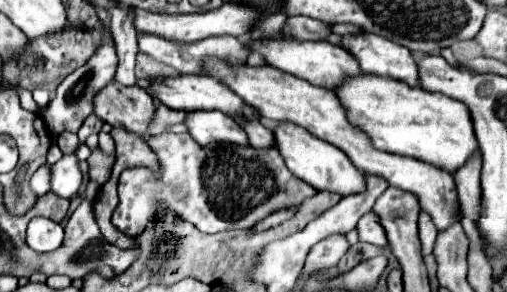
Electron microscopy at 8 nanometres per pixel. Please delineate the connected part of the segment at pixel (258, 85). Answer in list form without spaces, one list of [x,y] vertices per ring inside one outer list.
[[[206,59],[204,65],[208,69],[208,75],[216,75],[220,81],[224,81],[232,91],[236,91],[236,95],[240,95],[248,105],[252,105],[260,113],[260,117],[272,121],[290,121],[294,125],[310,129],[316,137],[342,149],[350,157],[350,161],[364,173],[384,177],[390,187],[414,193],[418,197],[420,209],[432,217],[438,231],[448,229],[458,219],[458,193],[454,177],[446,175],[446,171],[438,171],[438,167],[430,167],[430,163],[422,163],[418,159],[402,159],[400,155],[378,151],[372,145],[370,137],[360,127],[350,123],[350,119],[346,117],[348,111],[334,91],[306,83],[306,79],[298,79],[270,65],[236,67],[226,65],[218,59]]]

